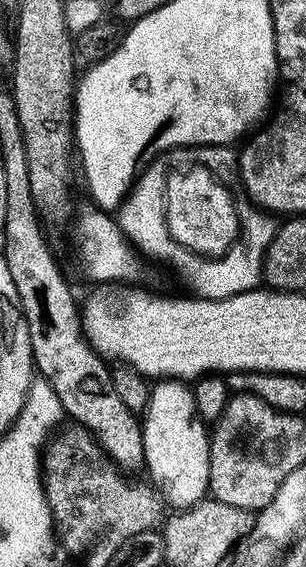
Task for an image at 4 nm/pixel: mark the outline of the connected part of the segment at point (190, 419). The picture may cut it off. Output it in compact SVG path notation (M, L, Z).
M151 390L150 404L146 410L146 469L152 472L151 480L163 500L173 510L179 511L189 509L201 500L199 485L204 487L208 484L210 433L205 422L197 416L195 405L185 403L171 409L168 406L171 401L172 397L166 390Z

